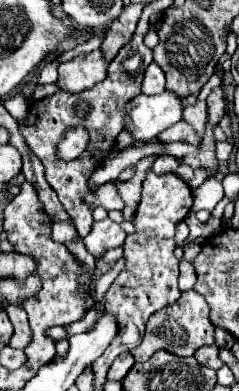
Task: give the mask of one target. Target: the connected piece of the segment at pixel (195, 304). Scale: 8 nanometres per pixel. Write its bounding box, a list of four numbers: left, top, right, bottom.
[129,291,215,361]

